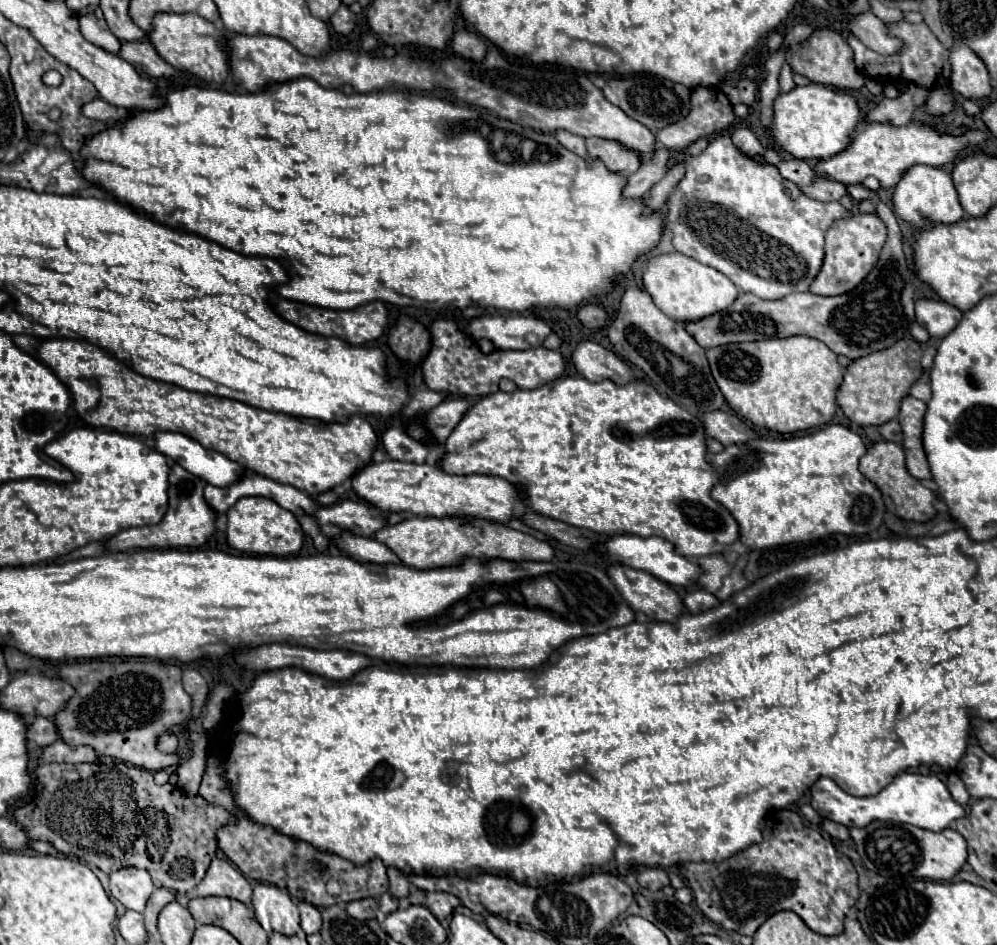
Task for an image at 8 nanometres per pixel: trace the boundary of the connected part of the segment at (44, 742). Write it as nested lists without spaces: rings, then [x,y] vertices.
[[[35,717],[35,721],[29,725],[27,737],[31,743],[37,743],[41,747],[47,747],[47,745],[61,739],[55,729],[55,721],[49,717]]]

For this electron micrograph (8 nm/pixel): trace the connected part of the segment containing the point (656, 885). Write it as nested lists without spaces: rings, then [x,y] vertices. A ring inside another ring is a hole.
[[[647,867],[647,869],[643,869],[639,873],[637,881],[639,881],[641,887],[647,887],[651,891],[657,891],[657,889],[663,889],[665,885],[669,885],[669,877],[667,877],[667,873],[661,867]]]

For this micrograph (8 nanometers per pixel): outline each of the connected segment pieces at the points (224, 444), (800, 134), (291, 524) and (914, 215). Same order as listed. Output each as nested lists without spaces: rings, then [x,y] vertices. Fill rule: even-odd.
[[[47,339],[37,349],[37,355],[43,363],[47,363],[55,375],[69,387],[73,395],[73,407],[81,415],[81,419],[93,427],[111,427],[119,433],[135,433],[153,437],[159,431],[181,431],[183,435],[199,441],[207,449],[215,449],[217,453],[229,457],[241,467],[255,471],[263,477],[275,479],[277,483],[293,485],[311,495],[319,495],[335,489],[337,485],[351,479],[361,467],[369,465],[373,459],[373,451],[377,449],[377,435],[365,417],[353,415],[349,423],[323,423],[315,419],[291,417],[285,413],[271,413],[247,403],[239,403],[233,399],[221,399],[215,395],[205,395],[197,391],[187,391],[183,387],[163,383],[151,377],[143,377],[131,367],[115,361],[111,353],[101,349],[99,345],[75,339]]]
[[[809,83],[807,87],[795,87],[775,99],[775,123],[771,127],[771,135],[781,149],[797,159],[829,159],[849,147],[859,121],[859,105],[853,95]]]
[[[243,497],[227,511],[227,541],[233,549],[249,555],[287,557],[301,549],[303,529],[297,517],[267,497]]]
[[[927,165],[911,167],[911,171],[907,171],[903,175],[903,179],[899,181],[899,185],[895,187],[895,193],[893,193],[893,209],[903,221],[907,221],[919,229],[933,229],[933,225],[929,225],[929,223],[953,225],[965,217],[957,191],[951,181],[951,175],[943,169],[927,167]]]

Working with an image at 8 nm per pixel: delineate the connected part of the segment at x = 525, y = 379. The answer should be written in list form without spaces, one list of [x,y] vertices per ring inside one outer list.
[[[437,319],[431,333],[433,345],[422,364],[424,380],[431,391],[447,391],[463,397],[483,397],[499,391],[499,379],[503,377],[515,381],[519,389],[535,389],[543,387],[543,383],[555,381],[565,369],[561,353],[545,347],[525,351],[493,351],[485,355],[467,333],[463,333],[453,321],[447,319]]]

